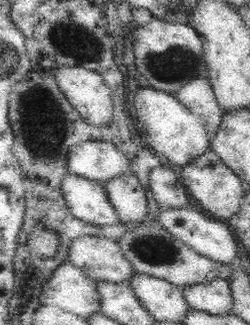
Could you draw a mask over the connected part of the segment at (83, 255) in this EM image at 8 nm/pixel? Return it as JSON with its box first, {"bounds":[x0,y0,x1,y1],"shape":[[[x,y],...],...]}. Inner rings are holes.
{"bounds":[65,235,134,283],"shape":[[[95,235],[75,237],[68,244],[65,261],[80,268],[95,282],[128,283],[128,277],[134,272],[117,241]]]}

